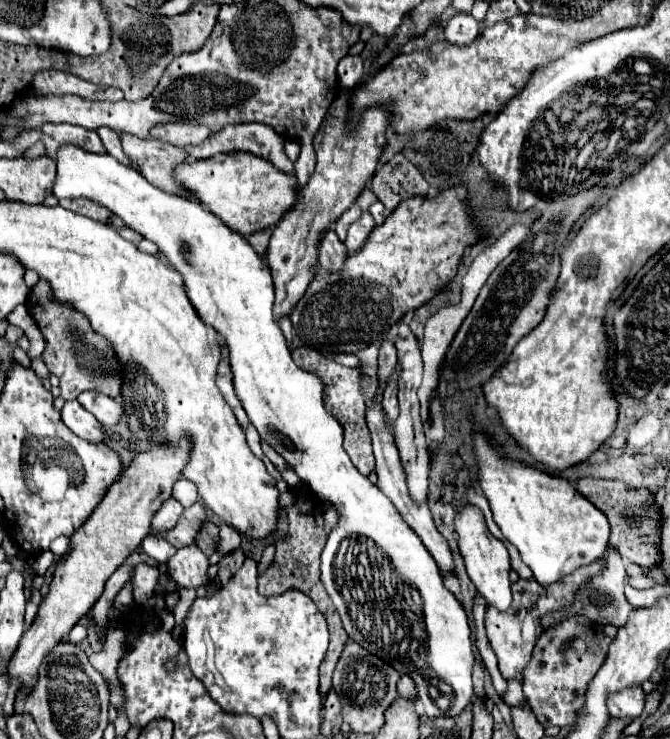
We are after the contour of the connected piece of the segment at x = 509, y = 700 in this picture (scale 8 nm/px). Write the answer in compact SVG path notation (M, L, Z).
M509 681L509 683L507 683L507 691L501 695L501 699L503 699L507 705L517 705L517 703L521 703L521 701L525 699L525 695L523 695L523 691L521 691L519 681Z

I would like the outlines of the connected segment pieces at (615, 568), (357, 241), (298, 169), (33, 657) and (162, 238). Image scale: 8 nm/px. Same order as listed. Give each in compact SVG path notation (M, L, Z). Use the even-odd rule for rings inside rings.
M611 545L607 547L607 553L603 553L601 561L605 561L605 567L595 577L591 577L591 581L583 581L583 585L579 587L579 593L575 593L575 605L571 605L571 609L561 609L559 613L545 613L539 619L543 631L551 629L551 625L557 625L557 621L563 621L563 619L575 617L575 615L585 615L599 625L607 625L607 623L611 623L615 627L625 625L633 607L627 603L627 599L623 595L623 587L625 587L625 579L627 579L623 561L621 561L619 553L615 553L615 549L611 549Z
M365 211L361 215L361 219L351 225L351 229L347 233L345 245L347 245L349 253L359 253L359 249L363 249L363 245L365 245L365 241L367 241L367 237L369 237L369 233L371 233L373 227L375 227L375 221L369 215L369 211Z
M315 149L311 151L311 155L301 153L301 157L295 161L295 175L297 175L299 183L307 183L309 173L313 173L313 169L315 169Z
M179 441L179 445L157 445L147 449L139 453L119 475L119 479L107 489L99 507L93 511L87 523L73 533L67 553L59 559L53 581L49 583L49 593L43 597L33 625L23 633L19 647L11 657L7 669L9 677L19 677L25 687L35 685L37 669L43 657L51 651L51 647L67 637L75 623L81 621L81 617L101 597L103 587L113 571L149 535L155 509L159 509L163 497L171 497L171 489L187 465L187 449L191 449L187 441Z
M61 145L53 195L57 199L87 197L99 205L105 205L111 213L121 217L127 227L157 243L159 251L185 277L187 295L199 317L211 325L229 347L237 397L241 399L243 409L257 427L261 439L265 439L295 469L295 473L319 499L331 501L339 515L339 521L331 529L321 553L321 581L343 619L349 639L393 665L399 673L409 675L417 685L419 699L429 717L441 717L443 713L449 717L459 715L473 699L473 641L467 613L455 595L443 585L437 563L419 537L415 537L415 531L411 531L403 517L399 517L395 505L351 463L341 445L343 429L339 421L323 407L321 379L293 363L285 337L273 319L273 279L265 259L255 253L245 237L231 231L203 203L161 191L141 173L121 165L107 153L97 155L77 149L75 145ZM413 663L427 663L427 669L417 669Z

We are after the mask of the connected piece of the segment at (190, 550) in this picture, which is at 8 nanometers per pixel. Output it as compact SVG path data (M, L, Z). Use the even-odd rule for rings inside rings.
M195 545L181 547L177 553L167 561L171 579L185 589L199 589L201 585L207 585L207 571L209 571L209 559L203 555L203 551Z

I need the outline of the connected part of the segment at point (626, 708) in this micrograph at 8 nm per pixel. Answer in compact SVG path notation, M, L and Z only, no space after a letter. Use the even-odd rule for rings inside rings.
M635 685L635 689L627 689L623 693L615 693L615 697L607 697L607 709L611 709L613 717L639 717L643 713L645 705L645 693L641 687Z

